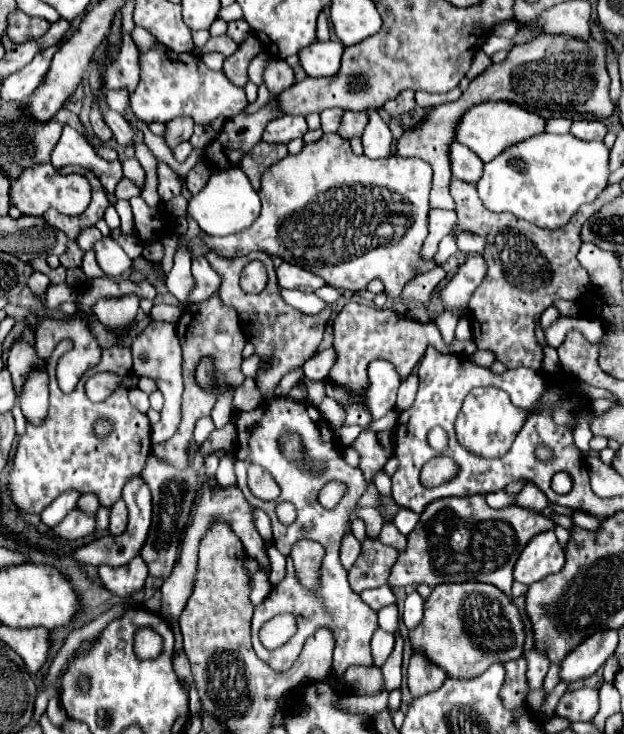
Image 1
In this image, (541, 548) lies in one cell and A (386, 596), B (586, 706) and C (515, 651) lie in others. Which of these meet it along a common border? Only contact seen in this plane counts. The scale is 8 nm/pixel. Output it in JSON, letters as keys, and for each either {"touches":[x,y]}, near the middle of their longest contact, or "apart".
{"A":"apart","B":"apart","C":"apart"}

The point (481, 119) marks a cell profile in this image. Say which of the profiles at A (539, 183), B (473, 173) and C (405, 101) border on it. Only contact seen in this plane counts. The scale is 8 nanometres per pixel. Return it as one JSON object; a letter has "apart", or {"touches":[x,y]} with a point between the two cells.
{"A":{"touches":[513,144]},"B":{"touches":[470,149]},"C":"apart"}

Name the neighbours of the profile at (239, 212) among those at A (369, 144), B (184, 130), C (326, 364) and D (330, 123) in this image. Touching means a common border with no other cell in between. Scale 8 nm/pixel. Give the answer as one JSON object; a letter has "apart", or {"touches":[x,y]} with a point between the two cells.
{"A":"apart","B":"apart","C":"apart","D":"apart"}

